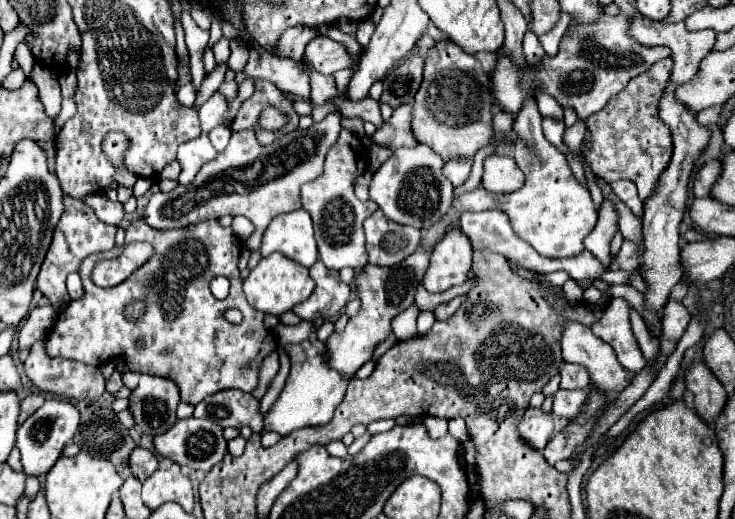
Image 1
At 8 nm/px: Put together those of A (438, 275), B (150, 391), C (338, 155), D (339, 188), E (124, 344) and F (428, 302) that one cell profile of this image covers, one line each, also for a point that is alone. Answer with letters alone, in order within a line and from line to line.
A
B
C D
E
F

